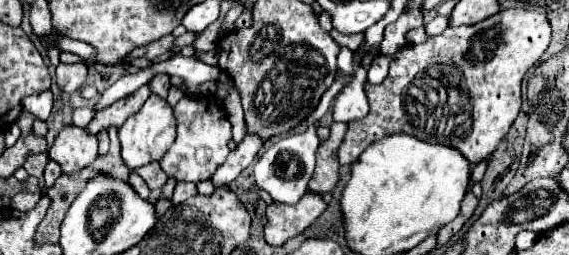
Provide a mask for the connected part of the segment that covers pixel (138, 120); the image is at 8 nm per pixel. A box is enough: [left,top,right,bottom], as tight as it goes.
[119,95,175,169]

